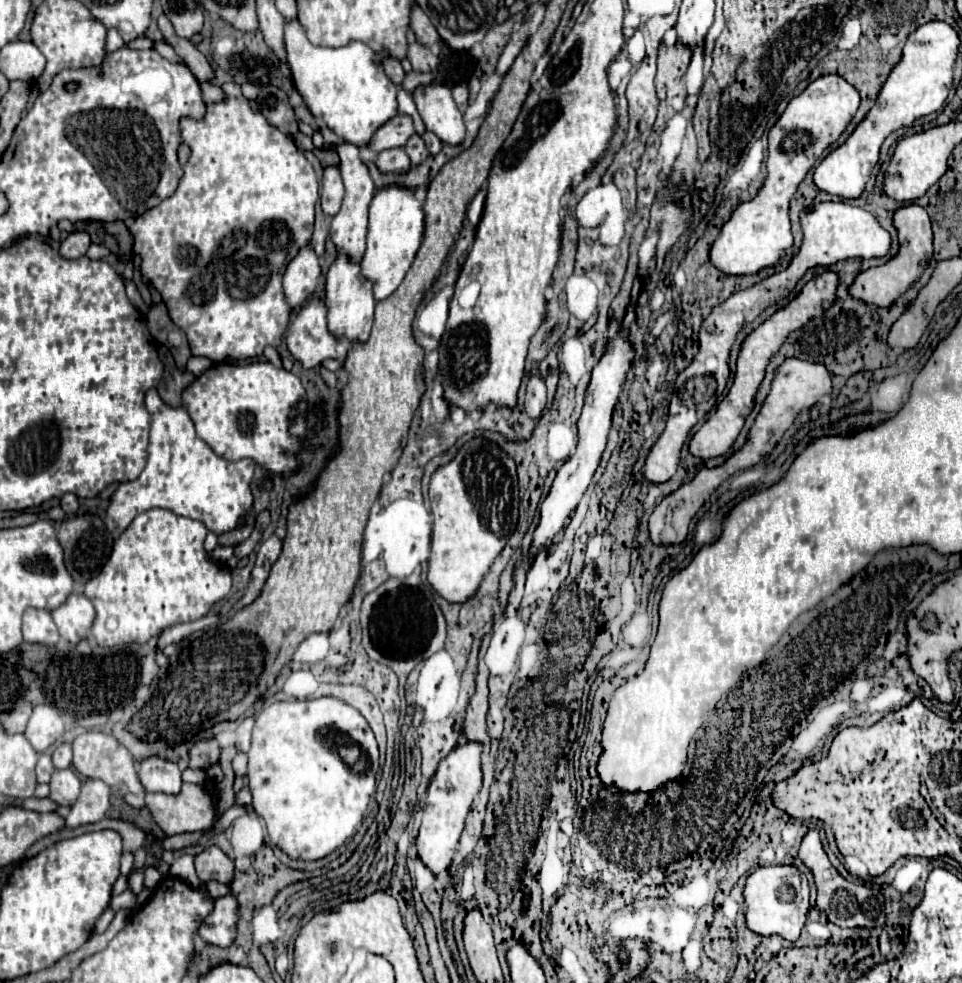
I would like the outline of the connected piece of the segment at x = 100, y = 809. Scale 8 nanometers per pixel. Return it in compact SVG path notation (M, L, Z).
M86 778L82 784L80 798L72 806L70 814L64 818L64 828L96 824L106 816L108 808L110 808L110 788L100 780Z

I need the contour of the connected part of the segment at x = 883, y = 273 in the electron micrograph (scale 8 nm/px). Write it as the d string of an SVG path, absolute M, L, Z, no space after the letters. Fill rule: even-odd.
M910 204L910 206L898 208L896 214L894 214L894 226L898 228L900 252L890 262L886 262L884 266L860 272L858 278L854 280L854 284L850 286L850 294L854 298L860 298L862 302L874 304L874 306L880 306L880 308L892 306L924 274L924 270L926 270L926 266L928 266L928 262L932 260L932 254L934 254L932 224L930 224L928 212L922 206Z

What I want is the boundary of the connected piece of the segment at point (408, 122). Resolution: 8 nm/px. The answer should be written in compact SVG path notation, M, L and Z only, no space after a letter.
M398 114L396 118L386 122L376 132L376 138L372 138L370 148L374 152L382 152L382 150L388 150L388 148L402 148L412 134L414 134L412 118L406 116L406 114Z

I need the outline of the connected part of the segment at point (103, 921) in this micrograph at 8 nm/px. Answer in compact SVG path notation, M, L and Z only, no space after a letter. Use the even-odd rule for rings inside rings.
M108 907L100 916L100 918L97 920L94 927L94 931L97 933L105 932L107 928L109 927L110 923L112 922L115 916L115 913L116 912L114 910Z

